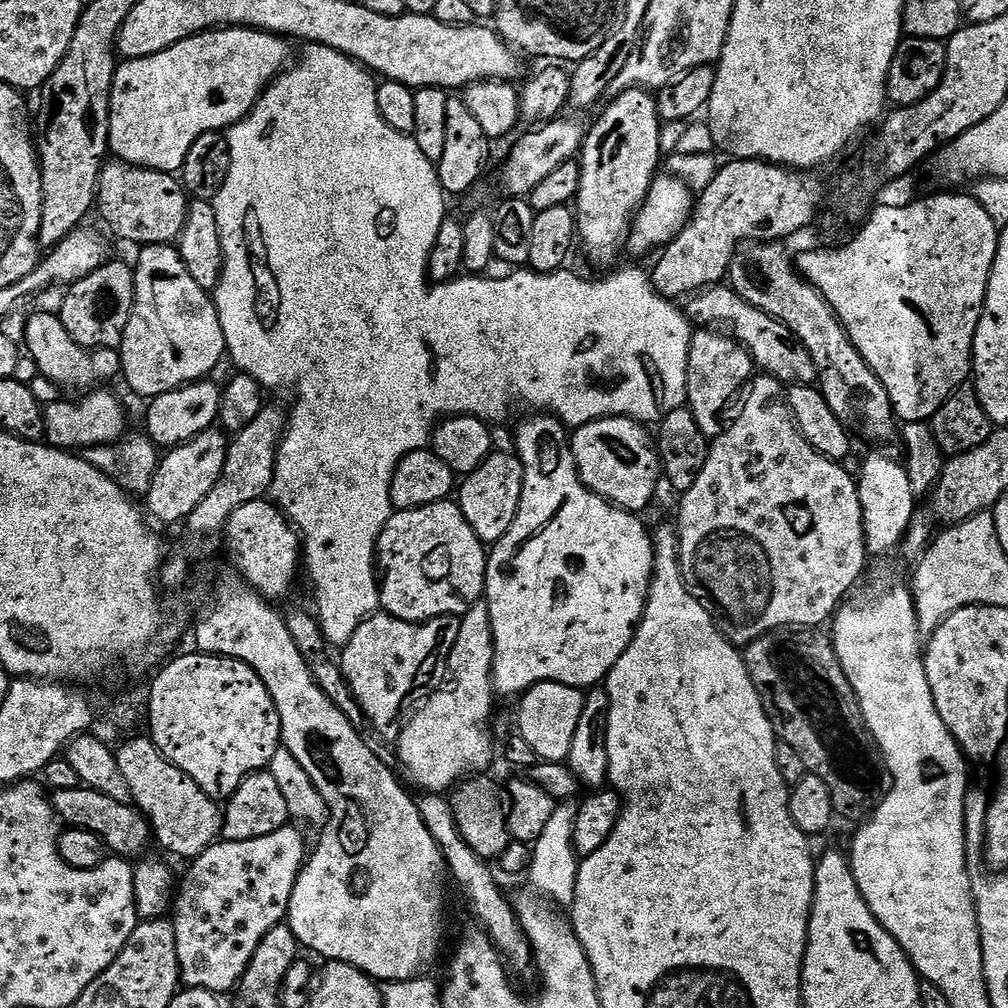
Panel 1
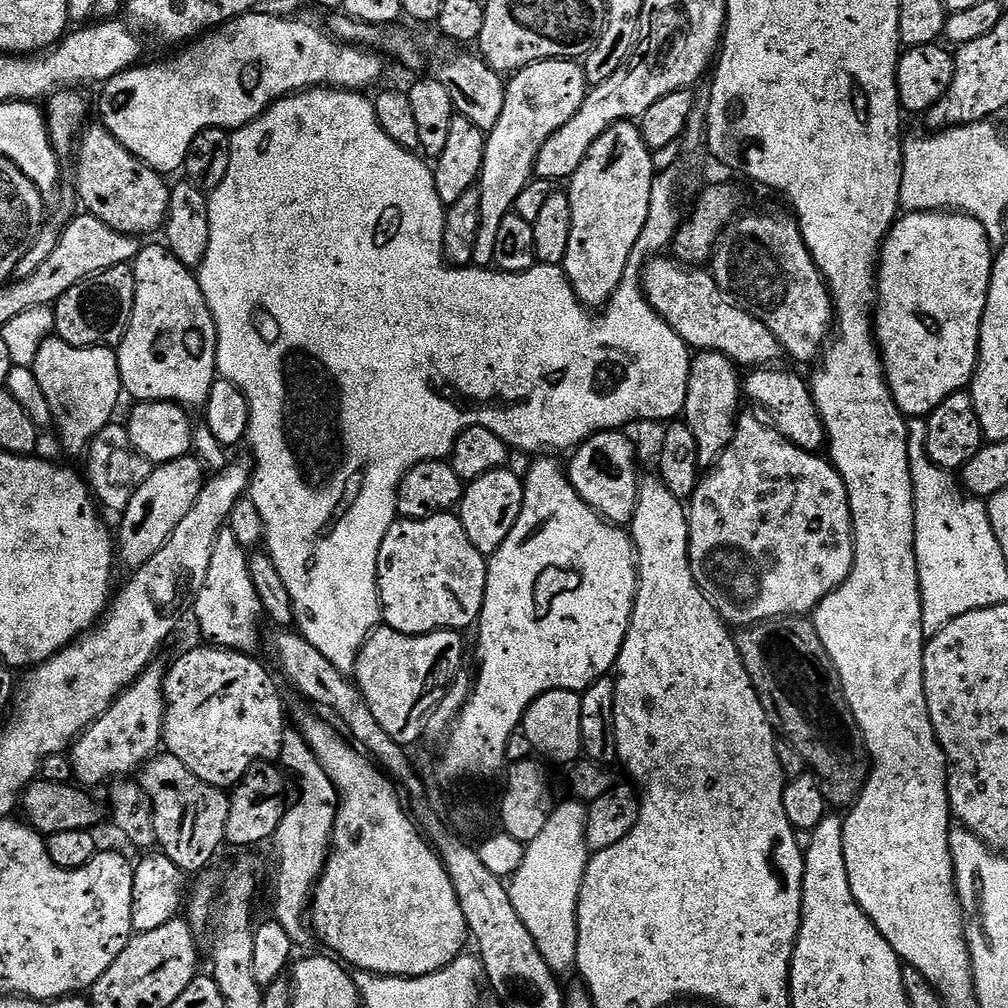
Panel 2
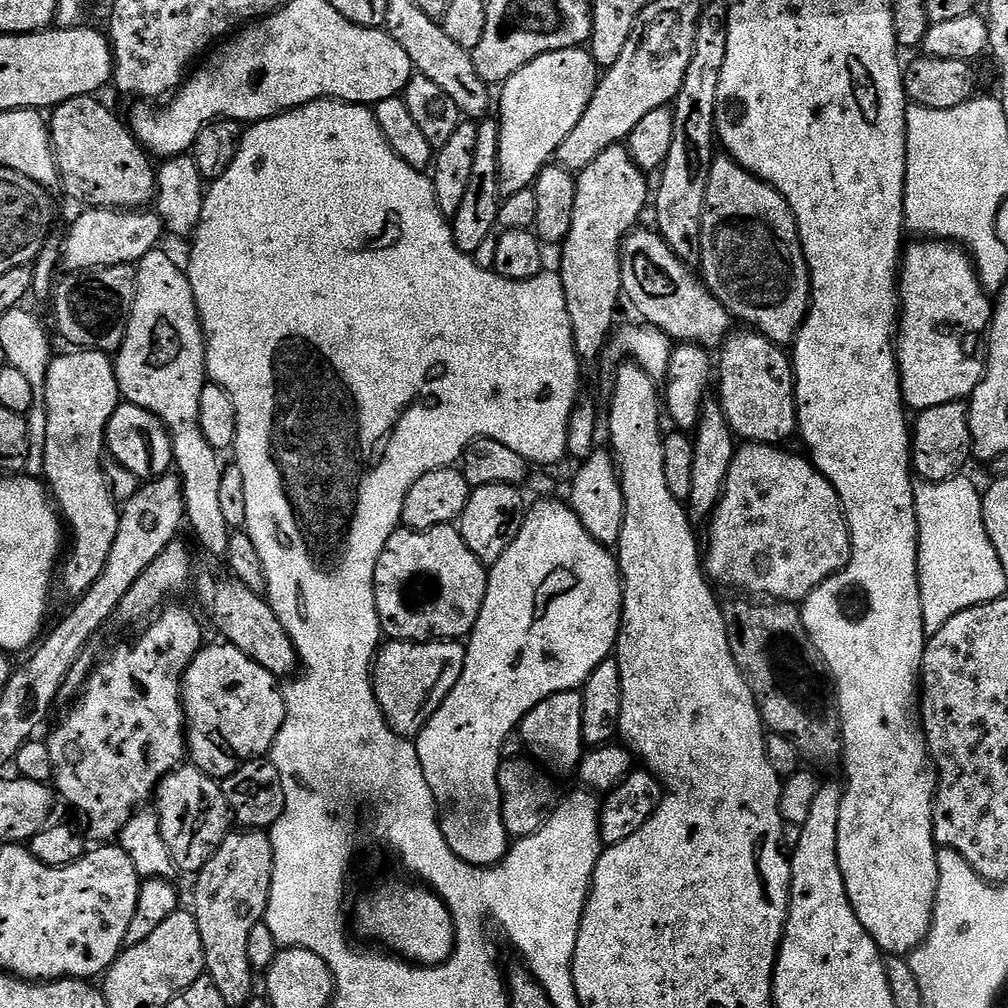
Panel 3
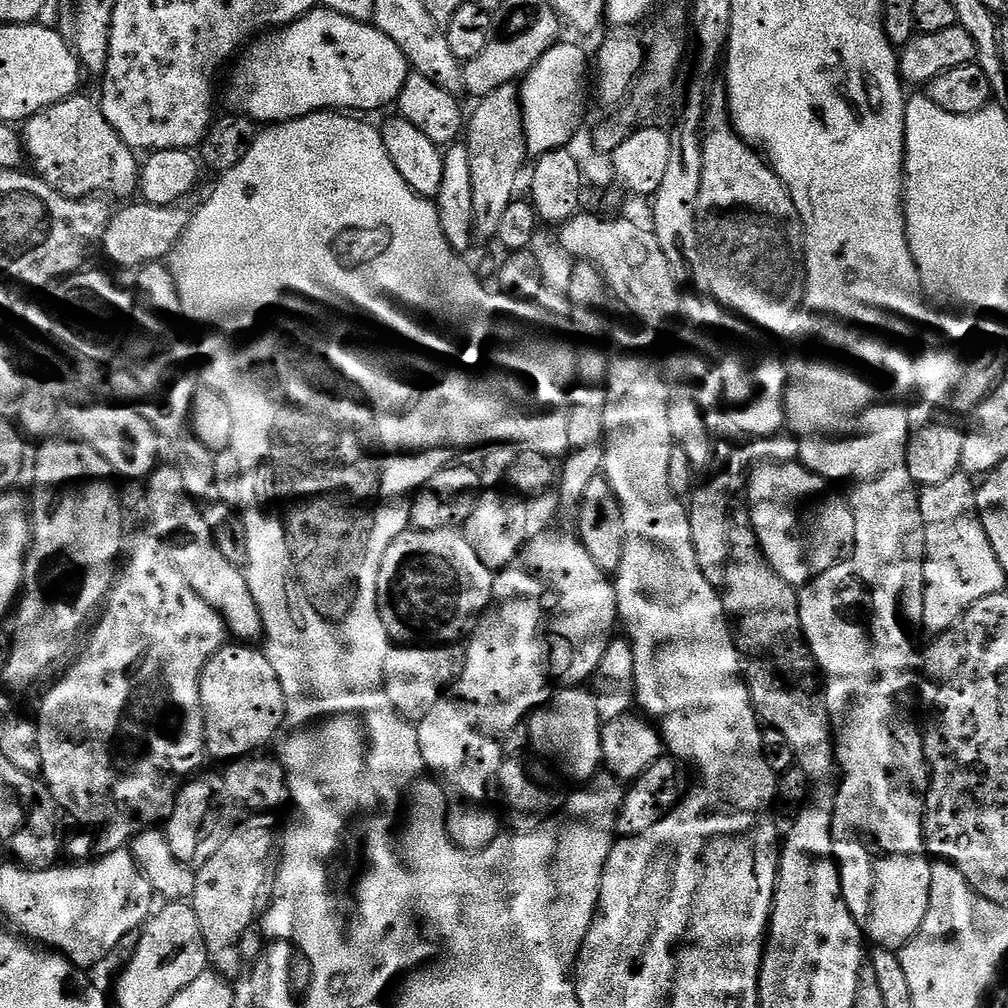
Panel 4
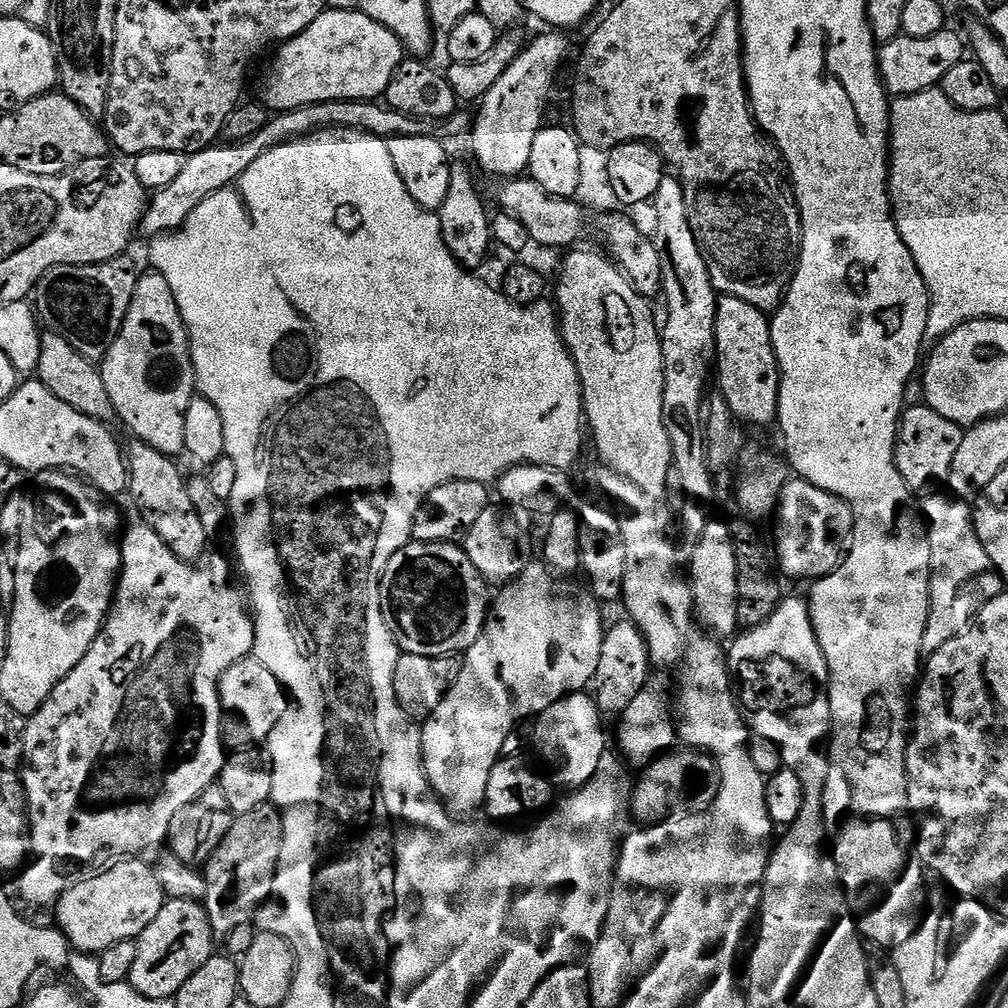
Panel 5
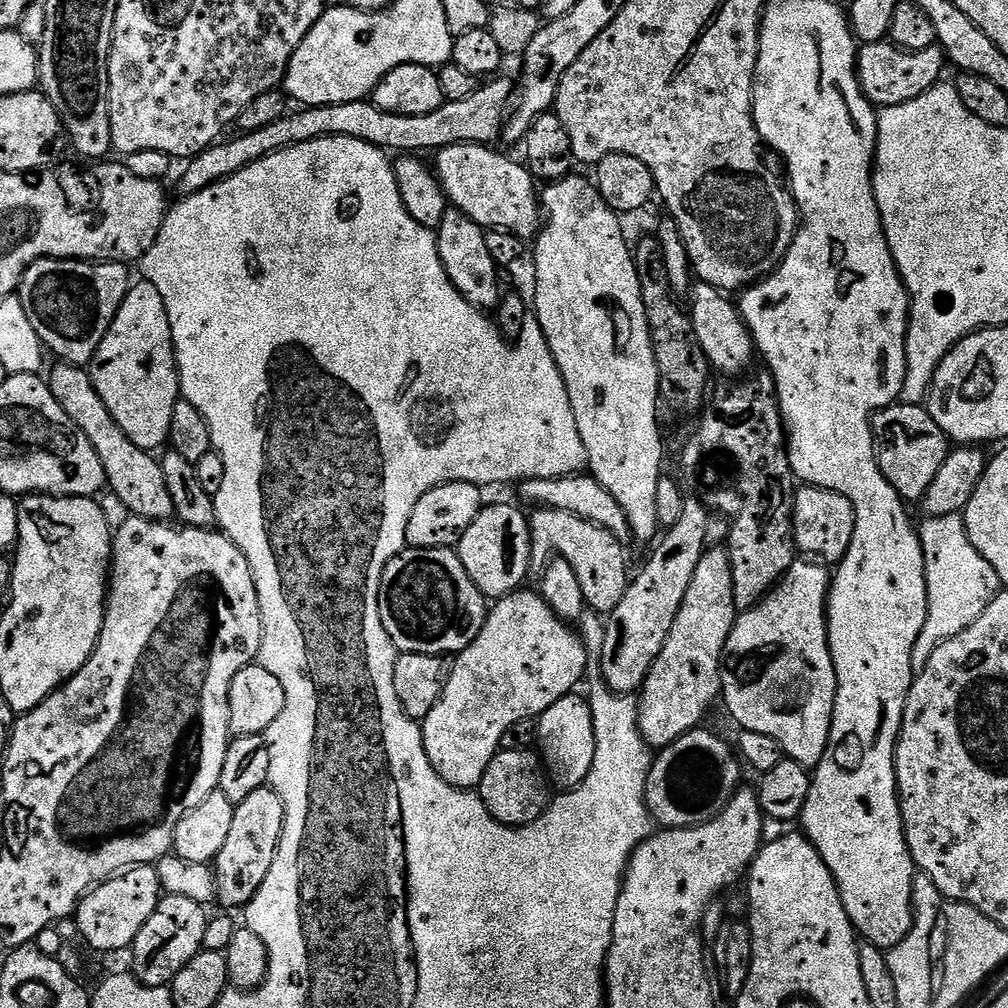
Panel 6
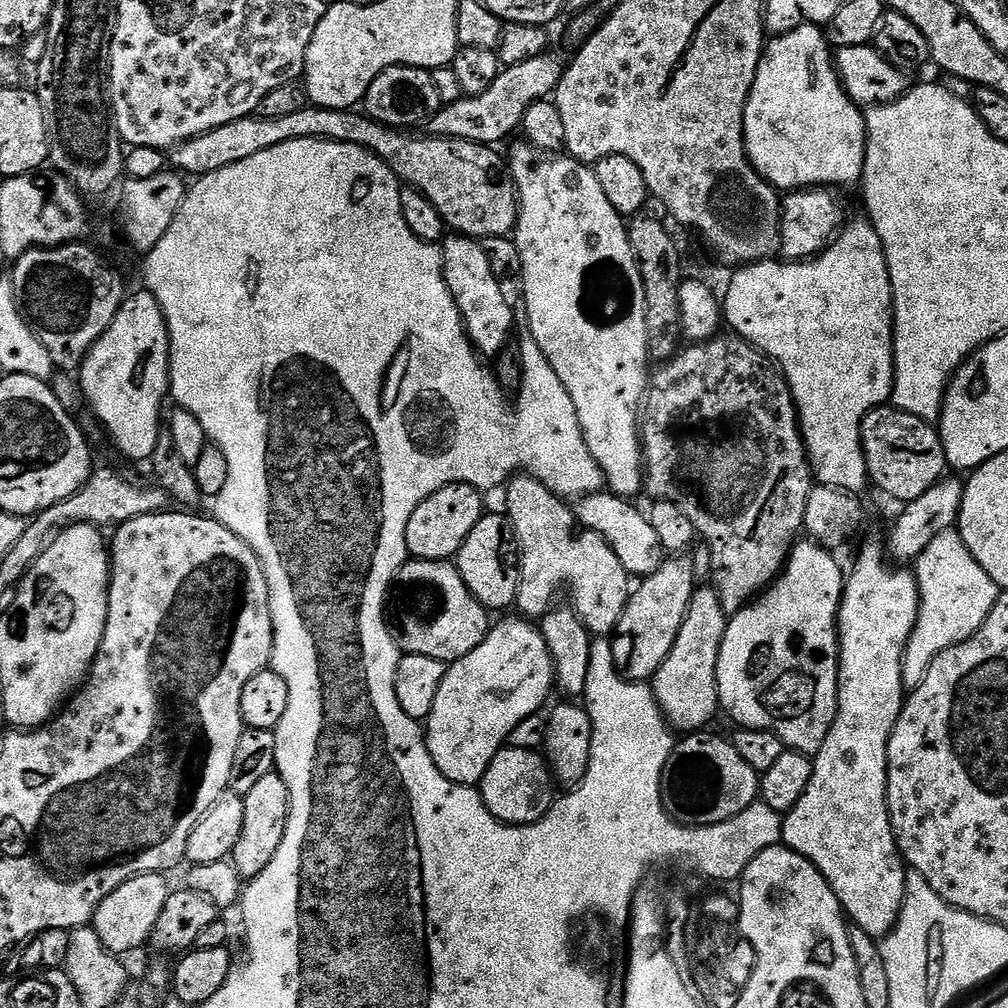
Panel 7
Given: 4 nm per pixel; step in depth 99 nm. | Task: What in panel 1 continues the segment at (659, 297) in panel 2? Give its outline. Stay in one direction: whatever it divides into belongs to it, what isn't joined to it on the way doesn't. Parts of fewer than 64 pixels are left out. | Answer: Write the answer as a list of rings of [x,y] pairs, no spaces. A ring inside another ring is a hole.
[[[727,283],[714,284],[702,292],[695,293],[687,304],[687,315],[697,325],[719,326],[721,329],[727,330],[732,339],[739,342],[752,355],[753,365],[763,375],[773,376],[775,380],[785,386],[816,384],[814,360],[810,358],[806,348],[798,342],[798,338],[794,338],[794,334],[782,322],[778,322],[774,318],[762,314],[762,310],[750,306],[750,302],[743,300]]]

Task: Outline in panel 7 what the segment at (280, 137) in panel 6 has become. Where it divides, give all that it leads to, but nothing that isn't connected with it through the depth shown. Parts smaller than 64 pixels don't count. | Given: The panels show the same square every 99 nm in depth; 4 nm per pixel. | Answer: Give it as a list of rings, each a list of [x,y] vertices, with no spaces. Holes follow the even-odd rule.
[[[553,50],[505,67],[498,78],[494,78],[490,90],[477,96],[461,95],[458,102],[443,105],[427,121],[427,131],[431,135],[445,136],[451,140],[469,140],[475,144],[500,146],[515,128],[517,131],[523,125],[524,115],[526,110],[530,110],[530,106],[534,106],[539,100],[549,99],[555,93],[565,67],[566,60]]]

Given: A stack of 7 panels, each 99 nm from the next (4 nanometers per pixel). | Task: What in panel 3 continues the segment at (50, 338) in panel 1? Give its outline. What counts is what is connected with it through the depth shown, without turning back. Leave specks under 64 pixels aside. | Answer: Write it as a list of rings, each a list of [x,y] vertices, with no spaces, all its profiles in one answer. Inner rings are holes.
[[[68,350],[65,356],[57,355],[48,368],[45,400],[48,403],[49,438],[46,443],[43,479],[70,533],[70,540],[72,536],[72,553],[69,554],[68,561],[66,556],[62,564],[64,588],[74,598],[81,598],[91,591],[103,575],[110,552],[114,550],[120,526],[122,508],[116,499],[114,484],[109,473],[108,476],[104,473],[108,423],[116,412],[116,407],[122,402],[115,363],[110,362],[107,355],[93,354],[88,350]]]

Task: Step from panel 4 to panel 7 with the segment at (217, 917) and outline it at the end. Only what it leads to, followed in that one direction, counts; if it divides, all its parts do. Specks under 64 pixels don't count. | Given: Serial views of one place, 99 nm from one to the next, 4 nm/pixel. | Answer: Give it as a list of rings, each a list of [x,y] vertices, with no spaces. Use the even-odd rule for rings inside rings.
[[[273,770],[261,778],[250,794],[244,797],[242,806],[242,834],[238,834],[238,842],[234,842],[230,862],[235,866],[241,881],[250,882],[270,862],[274,862],[274,854],[278,854],[278,846],[282,846],[282,838],[286,834],[286,822],[290,814],[290,790],[286,790],[286,782],[282,782],[280,773]]]

